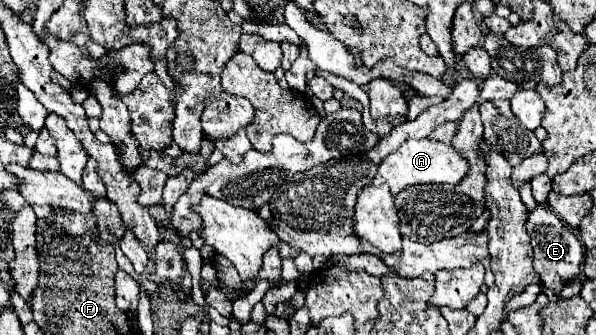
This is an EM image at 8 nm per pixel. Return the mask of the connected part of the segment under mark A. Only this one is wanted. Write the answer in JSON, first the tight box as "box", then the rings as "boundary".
{"box":[373,139,469,195],"boundary":[[[407,139],[393,155],[389,155],[377,169],[377,175],[373,177],[373,185],[387,183],[391,187],[391,193],[397,195],[409,185],[421,185],[421,183],[451,183],[457,185],[463,181],[469,173],[469,161],[463,157],[461,151],[457,151],[451,143],[441,143],[435,139]]]}

